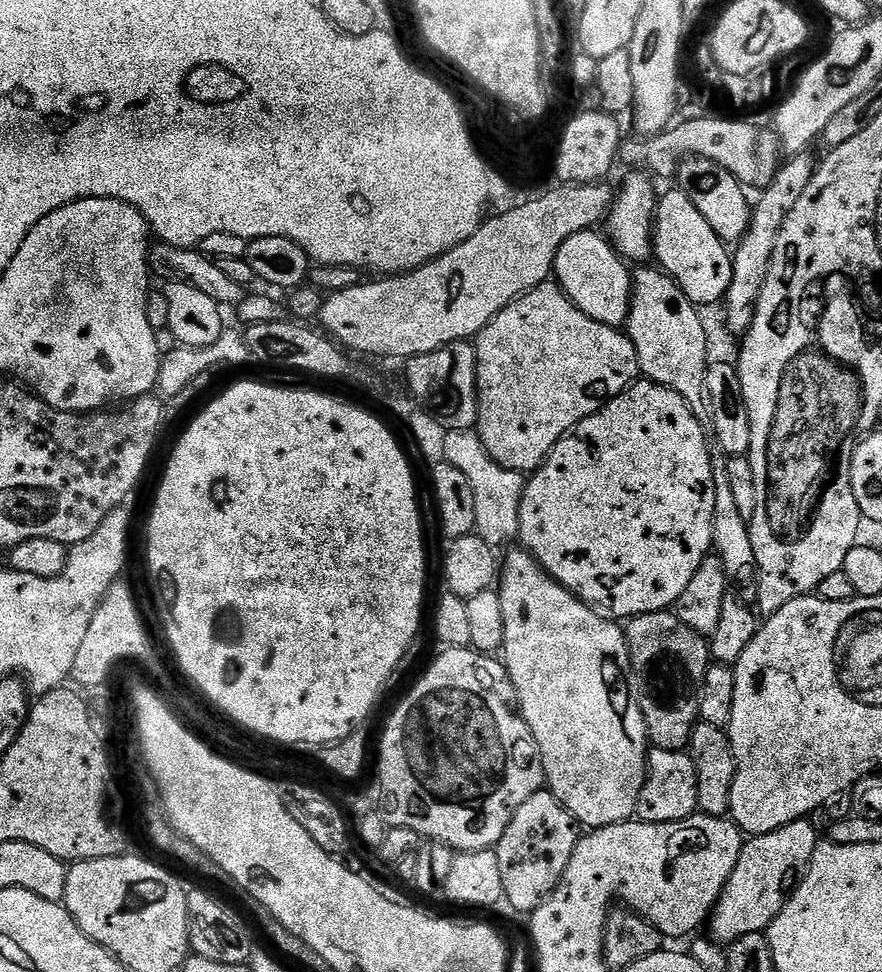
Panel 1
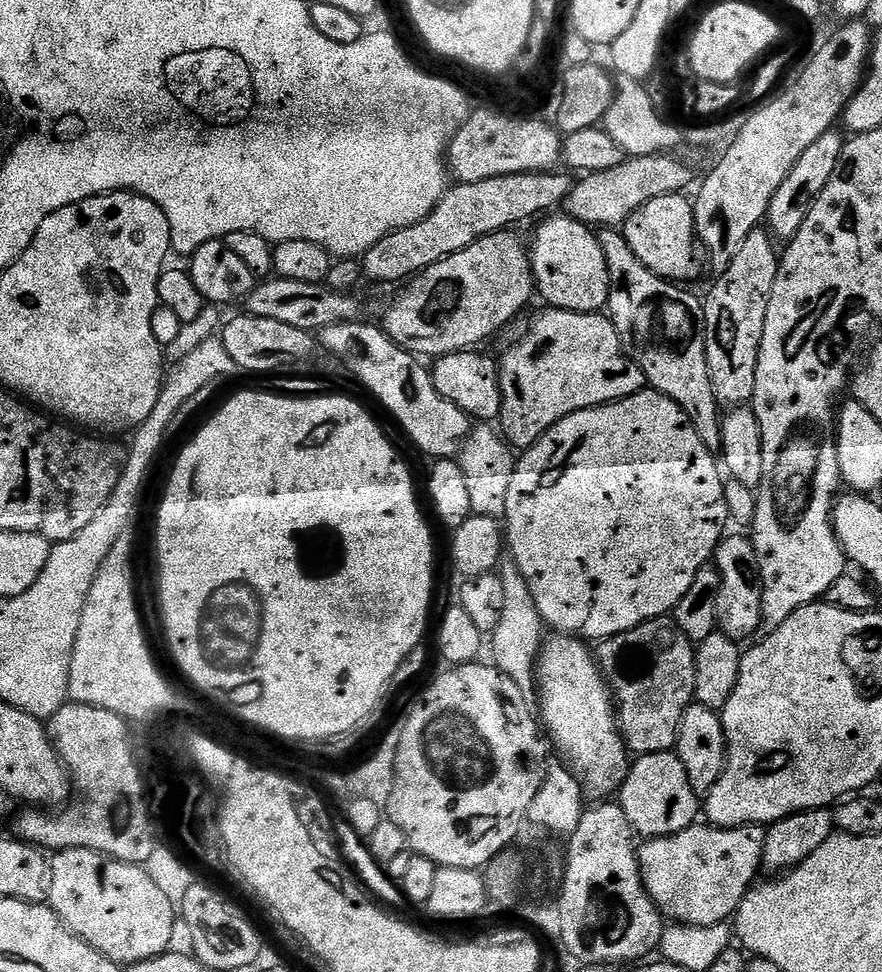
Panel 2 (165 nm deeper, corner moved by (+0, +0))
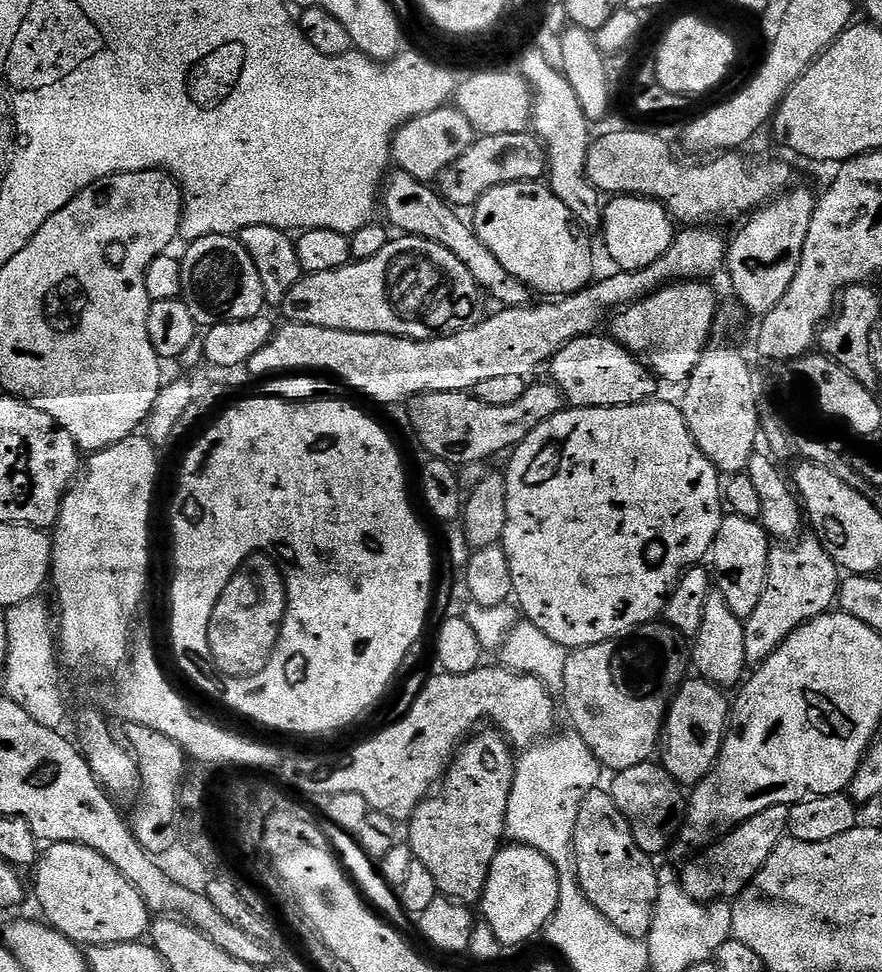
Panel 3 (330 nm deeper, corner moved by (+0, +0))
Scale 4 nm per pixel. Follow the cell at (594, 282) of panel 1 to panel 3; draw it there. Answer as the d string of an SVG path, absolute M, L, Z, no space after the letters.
M518 181L498 185L489 190L471 209L470 223L477 238L488 247L490 254L502 262L502 266L515 280L528 285L533 293L541 292L544 298L563 298L581 292L593 283L592 248L588 245L585 229L577 224L572 212L558 202L547 183Z

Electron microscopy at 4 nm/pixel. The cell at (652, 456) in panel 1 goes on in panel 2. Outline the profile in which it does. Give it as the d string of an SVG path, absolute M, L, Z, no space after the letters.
M641 390L635 392L633 396L627 396L624 400L616 400L613 404L599 404L597 408L584 408L581 412L570 414L566 418L559 420L538 443L532 445L521 456L524 457L519 457L516 460L516 468L510 478L510 490L506 490L506 510L502 517L502 524L506 529L506 548L507 551L508 548L512 551L512 556L510 556L511 563L518 566L522 578L526 578L526 586L530 586L530 594L534 598L536 609L540 612L541 621L547 627L549 624L552 630L560 634L583 638L588 642L593 642L592 640L603 642L609 640L612 636L629 632L630 629L637 628L639 624L644 624L648 620L659 620L667 617L678 606L678 602L682 602L682 594L686 594L686 590L690 590L690 585L694 583L694 574L698 574L698 570L702 570L704 565L715 557L716 548L726 532L724 527L730 524L728 507L726 506L726 498L724 497L725 481L723 479L720 480L720 476L722 477L722 468L718 463L717 457L706 446L702 446L702 438L698 438L694 426L688 420L688 415L670 397L663 396L662 393L655 390Z

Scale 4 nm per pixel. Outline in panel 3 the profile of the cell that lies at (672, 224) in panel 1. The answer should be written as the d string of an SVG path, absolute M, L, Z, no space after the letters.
M613 195L605 203L603 210L604 244L608 247L608 256L616 263L617 269L637 272L658 262L658 258L662 258L666 250L670 250L674 235L674 221L659 200L650 200L647 196Z

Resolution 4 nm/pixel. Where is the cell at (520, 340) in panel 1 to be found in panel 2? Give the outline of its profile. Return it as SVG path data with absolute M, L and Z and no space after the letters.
M551 306L545 307L543 310L545 312L540 312L533 318L532 325L528 328L528 333L504 357L499 357L498 360L498 371L500 374L500 414L498 417L498 428L505 441L516 450L527 450L531 448L532 445L538 443L562 418L566 418L575 412L581 412L584 408L597 408L599 404L613 404L616 400L624 400L627 396L633 396L635 392L641 391L646 384L643 370L636 365L636 361L626 351L623 342L620 341L620 335L616 332L616 327L612 325L607 315L600 312L567 312L561 308Z

